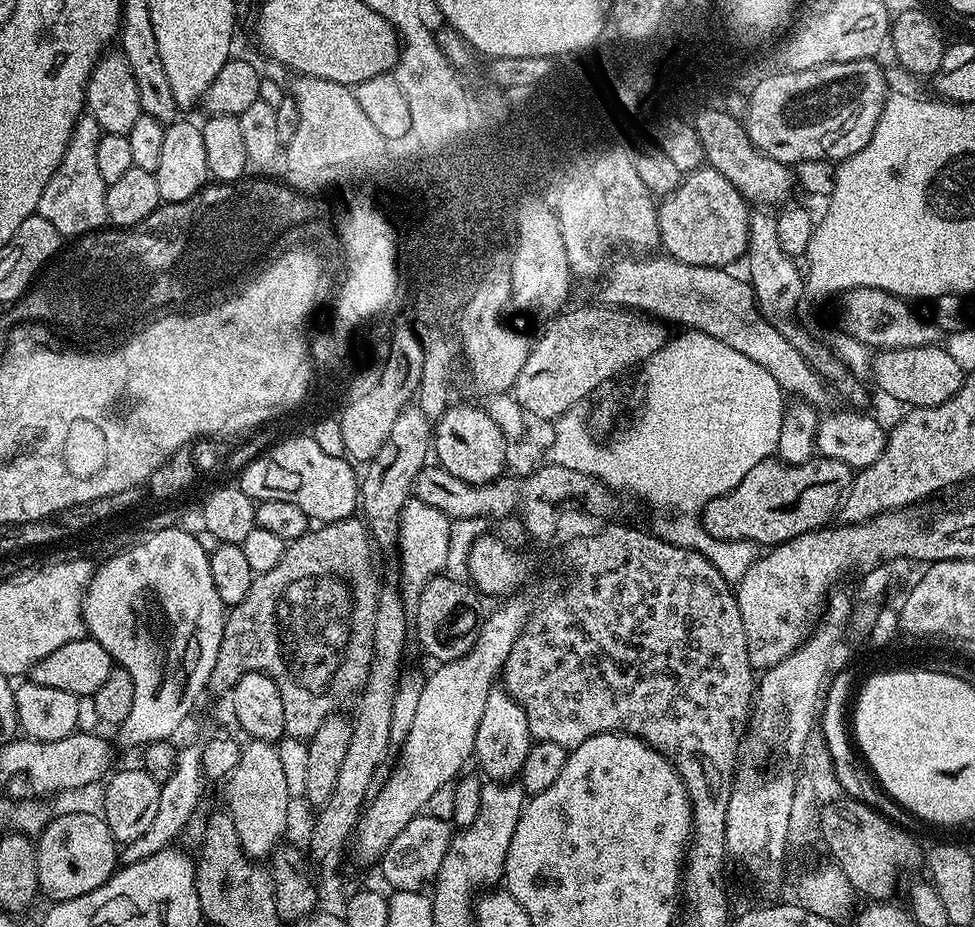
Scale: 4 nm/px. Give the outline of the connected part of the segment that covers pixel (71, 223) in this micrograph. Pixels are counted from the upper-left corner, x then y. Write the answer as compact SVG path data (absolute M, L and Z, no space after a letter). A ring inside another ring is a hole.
M91 114L81 115L80 121L76 123L76 129L72 132L66 154L62 158L58 170L54 170L54 178L50 178L50 182L46 182L46 190L42 190L42 198L38 198L38 206L36 207L38 215L46 218L46 222L50 222L50 226L54 226L54 230L58 230L61 237L79 238L87 236L88 233L103 229L108 224L108 215L106 214L108 190L102 174L98 174L98 162L94 158L95 152L98 151L101 135L100 127L95 118Z

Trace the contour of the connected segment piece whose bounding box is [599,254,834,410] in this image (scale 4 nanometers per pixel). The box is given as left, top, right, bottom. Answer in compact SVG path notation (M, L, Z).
M632 254L624 255L628 256L622 257L621 260L613 259L603 273L604 285L600 288L599 296L603 303L630 308L661 322L667 322L669 325L681 324L679 327L684 330L710 334L710 338L730 346L730 350L738 350L738 354L746 354L750 362L758 362L762 370L766 370L780 383L785 393L792 395L793 392L796 395L793 397L799 398L803 403L811 404L817 410L823 410L831 402L834 392L828 381L812 369L802 353L794 350L794 346L790 346L790 342L786 342L786 338L782 338L782 334L778 334L778 330L770 326L766 318L762 318L760 308L756 304L756 296L752 293L752 286L747 279L740 277L739 280L727 267L694 266L681 260L673 260L667 254L660 254L660 257L652 254L647 258L637 258Z

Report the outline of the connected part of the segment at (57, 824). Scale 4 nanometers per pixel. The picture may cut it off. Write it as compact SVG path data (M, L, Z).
M62 813L53 815L39 833L35 841L38 858L38 882L40 892L49 896L49 901L59 902L78 898L82 894L90 894L98 890L98 886L107 884L113 872L118 868L118 841L113 838L110 826L103 816L94 814Z

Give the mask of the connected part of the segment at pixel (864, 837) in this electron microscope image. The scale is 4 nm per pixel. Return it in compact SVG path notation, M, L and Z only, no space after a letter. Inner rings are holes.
M843 798L833 804L821 807L818 812L818 832L824 835L824 844L834 864L850 880L852 886L862 897L872 902L888 902L896 892L896 883L907 868L921 867L922 848L905 829L890 823L888 819L875 812L870 806L858 800Z

